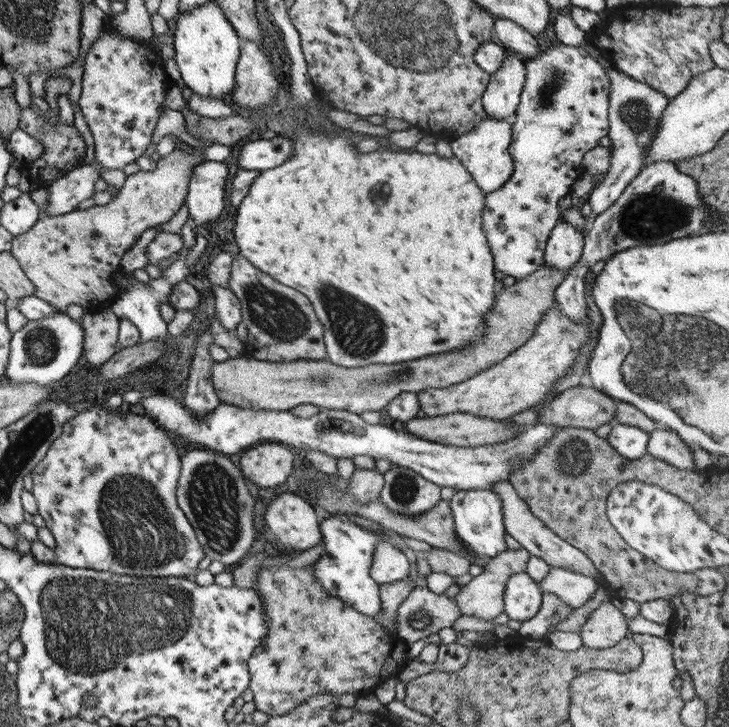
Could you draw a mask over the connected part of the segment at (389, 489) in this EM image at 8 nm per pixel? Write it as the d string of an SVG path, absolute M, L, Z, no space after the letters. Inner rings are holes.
M394 466L383 474L385 483L380 491L380 499L393 513L415 517L420 513L429 511L441 498L437 484L423 478L414 470L402 466Z

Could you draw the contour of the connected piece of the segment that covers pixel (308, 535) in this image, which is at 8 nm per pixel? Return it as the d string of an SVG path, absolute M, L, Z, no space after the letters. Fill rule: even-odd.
M286 492L276 496L275 499L270 501L270 507L267 508L261 520L262 531L273 533L275 539L270 544L274 546L277 552L291 553L296 551L297 554L300 554L320 544L323 539L316 510L310 504L310 501L296 493Z

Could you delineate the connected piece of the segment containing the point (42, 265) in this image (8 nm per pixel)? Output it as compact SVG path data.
M175 148L168 156L161 157L156 170L141 170L128 175L117 197L108 204L95 204L85 210L76 208L58 216L42 215L28 232L13 237L12 253L25 275L33 282L35 295L61 312L66 311L70 304L78 304L84 309L104 305L105 301L116 298L121 291L115 285L112 274L120 269L122 256L135 244L134 241L144 230L168 222L182 208L193 166L202 161L206 160L199 148Z

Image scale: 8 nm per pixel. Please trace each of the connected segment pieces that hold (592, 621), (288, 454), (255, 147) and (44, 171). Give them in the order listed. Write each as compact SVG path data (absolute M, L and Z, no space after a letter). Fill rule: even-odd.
M611 599L604 601L590 613L579 632L583 645L593 649L607 649L618 644L628 634L627 621Z
M260 442L240 458L244 478L261 488L274 488L286 482L294 468L295 451L283 443Z
M277 135L271 139L256 137L242 142L235 164L239 170L273 169L289 159L293 152L293 142L287 136Z
M32 105L21 108L20 111L20 124L18 129L24 130L33 136L36 140L39 140L43 144L43 153L41 157L38 157L34 161L24 162L22 164L22 170L27 173L30 179L34 182L38 182L41 185L48 186L52 184L56 179L62 178L65 174L68 174L71 170L78 168L80 164L83 164L83 158L86 152L86 142L82 139L80 132L74 125L62 124L62 122L56 122L60 112L54 110L55 117L48 116L47 114L34 113Z

